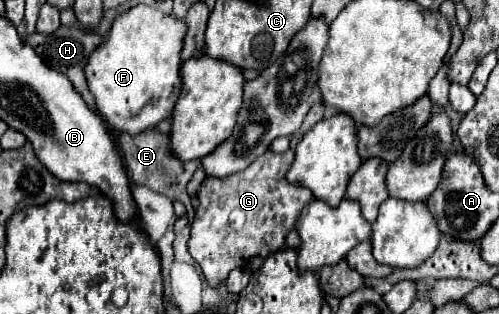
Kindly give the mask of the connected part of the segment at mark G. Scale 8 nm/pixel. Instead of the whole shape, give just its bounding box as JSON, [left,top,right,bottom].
[187,151,313,289]

